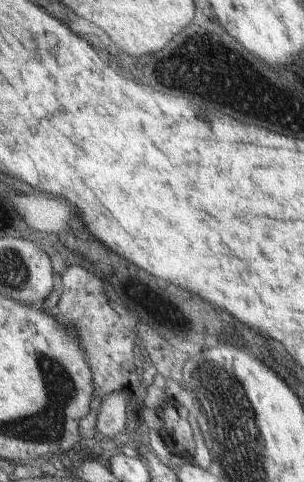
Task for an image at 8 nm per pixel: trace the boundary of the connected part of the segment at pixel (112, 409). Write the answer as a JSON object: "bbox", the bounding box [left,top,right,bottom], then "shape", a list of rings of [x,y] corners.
{"bbox":[95,393,128,438],"shape":[[[112,393],[101,400],[97,409],[95,430],[99,437],[116,438],[128,423],[126,419],[127,397],[122,393]]]}

